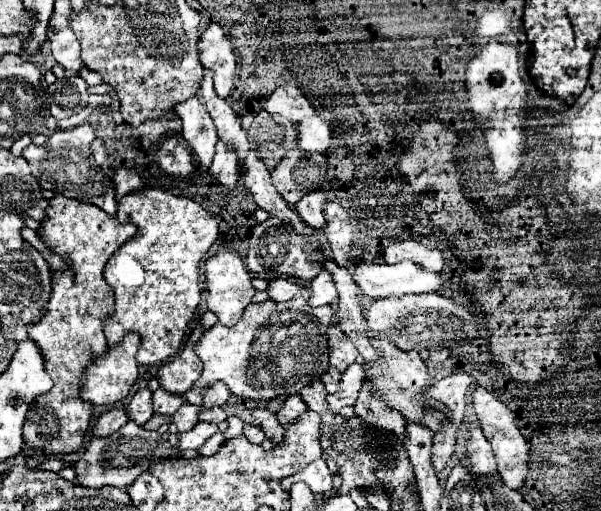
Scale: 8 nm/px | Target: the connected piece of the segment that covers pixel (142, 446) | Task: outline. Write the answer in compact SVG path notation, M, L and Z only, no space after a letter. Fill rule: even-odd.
M127 422L119 434L107 436L107 438L93 438L83 452L83 458L75 462L75 472L79 478L79 484L89 488L101 488L101 486L117 486L121 490L127 490L143 472L149 470L155 462L171 460L169 452L173 450L171 442L163 438L159 432L145 430L137 422Z

